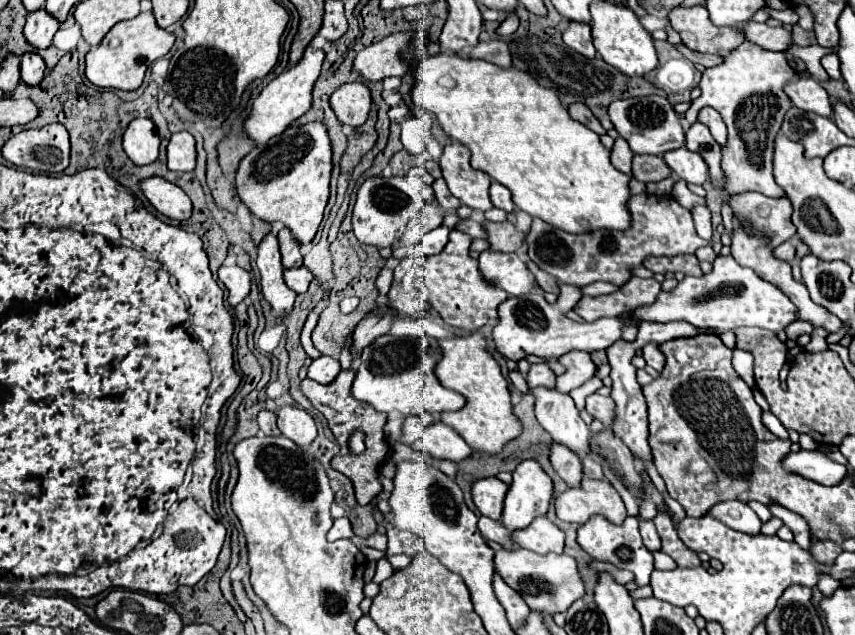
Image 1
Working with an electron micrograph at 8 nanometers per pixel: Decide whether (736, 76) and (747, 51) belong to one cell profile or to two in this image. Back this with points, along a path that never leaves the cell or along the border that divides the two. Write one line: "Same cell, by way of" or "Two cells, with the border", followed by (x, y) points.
Same cell, by way of (746, 65)

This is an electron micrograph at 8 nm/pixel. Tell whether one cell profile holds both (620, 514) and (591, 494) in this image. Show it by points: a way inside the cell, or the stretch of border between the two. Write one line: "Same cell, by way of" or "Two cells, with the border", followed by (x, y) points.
Same cell, by way of (606, 503)

